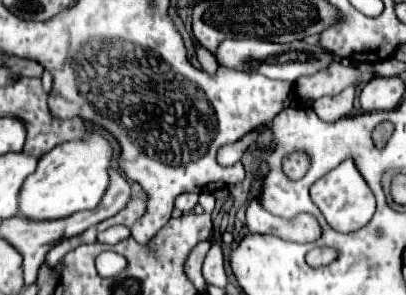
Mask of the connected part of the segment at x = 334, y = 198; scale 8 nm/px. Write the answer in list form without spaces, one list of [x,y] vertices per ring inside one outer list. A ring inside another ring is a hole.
[[[352,159],[344,160],[334,171],[318,179],[314,187],[310,189],[310,195],[312,195],[312,201],[318,205],[318,209],[324,213],[330,227],[334,227],[340,233],[350,233],[350,231],[364,227],[376,211],[376,199],[370,187],[366,187],[366,181],[360,175]]]

